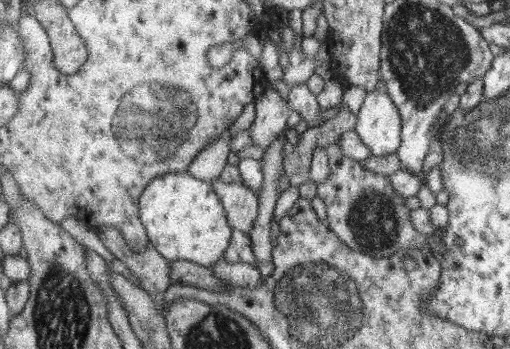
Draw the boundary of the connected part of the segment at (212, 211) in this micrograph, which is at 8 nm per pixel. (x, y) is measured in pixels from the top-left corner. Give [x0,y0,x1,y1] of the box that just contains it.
[139,171,233,267]

